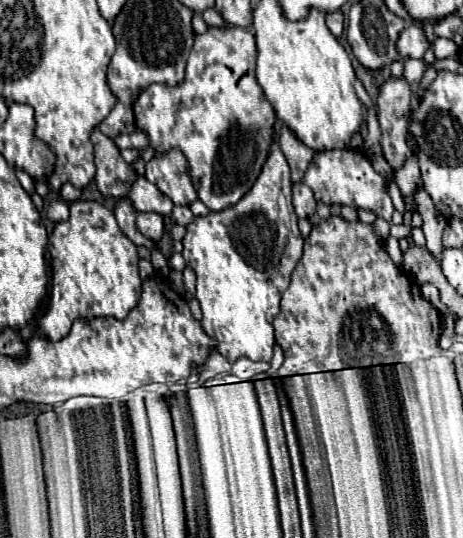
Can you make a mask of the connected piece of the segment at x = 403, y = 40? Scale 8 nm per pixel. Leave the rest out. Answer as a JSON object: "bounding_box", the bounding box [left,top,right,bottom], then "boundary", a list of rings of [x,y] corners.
{"bounding_box":[397,25,429,59],"boundary":[[[407,25],[397,37],[397,53],[401,59],[421,59],[429,43],[419,25]]]}

